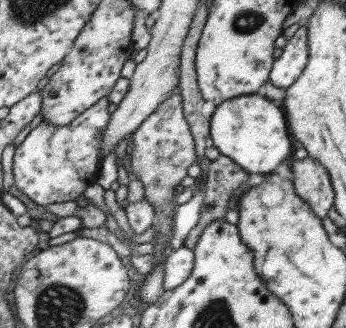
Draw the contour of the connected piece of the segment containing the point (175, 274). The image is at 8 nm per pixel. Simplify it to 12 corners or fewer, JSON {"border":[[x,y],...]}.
{"border":[[186,246],[169,253],[163,288],[182,285],[194,267]]}

